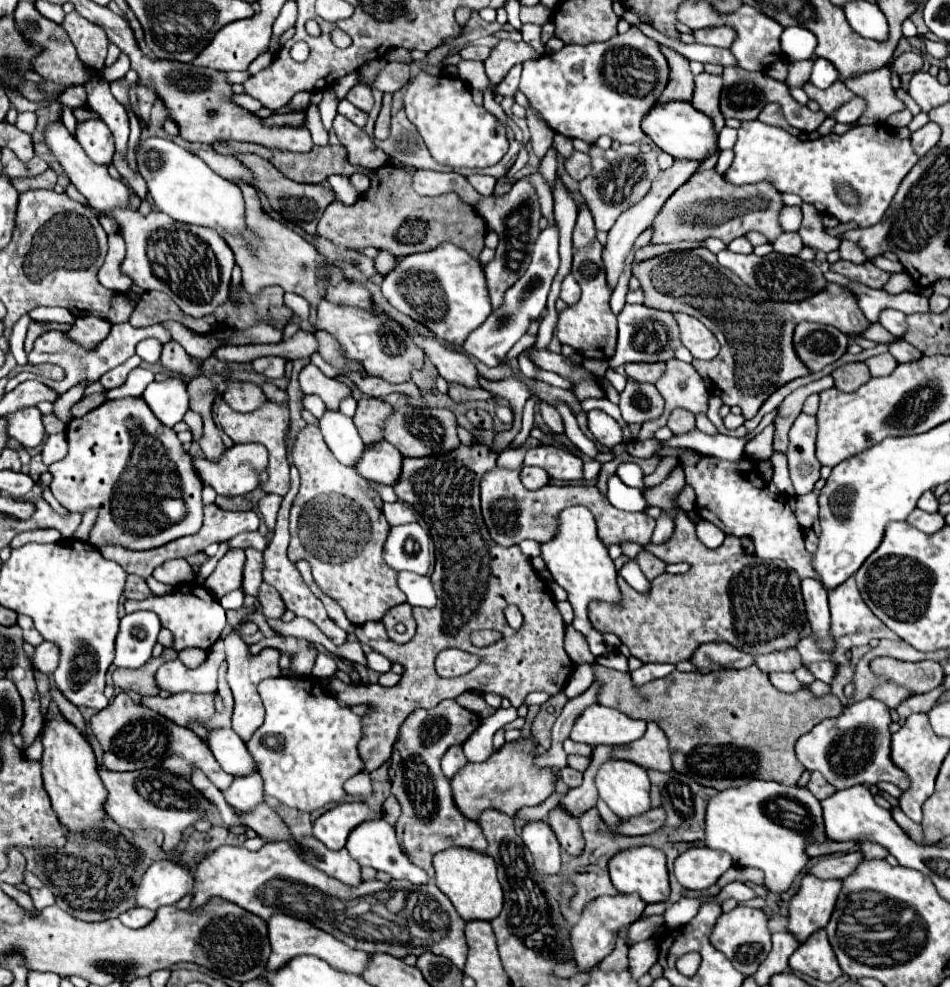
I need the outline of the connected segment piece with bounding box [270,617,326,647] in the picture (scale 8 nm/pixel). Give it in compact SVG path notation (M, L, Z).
M296 617L292 623L284 623L284 621L272 621L270 627L278 629L280 635L292 635L298 639L306 639L310 643L322 643L326 647L326 635L308 619L304 617Z

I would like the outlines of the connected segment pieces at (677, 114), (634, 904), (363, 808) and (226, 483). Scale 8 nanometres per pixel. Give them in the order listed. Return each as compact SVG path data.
M672 101L666 105L654 105L642 121L646 135L674 159L706 159L718 151L718 137L712 127L712 119L696 111L690 103Z
M614 895L614 897L600 897L586 905L580 921L572 927L570 939L572 939L572 959L580 971L588 971L596 967L606 955L612 953L614 941L620 927L632 925L636 919L642 917L646 903L638 895Z
M360 801L342 803L326 811L314 821L312 835L320 839L328 849L338 851L346 845L346 839L352 827L358 827L360 823L372 821L372 819L376 819L376 813L366 803L360 803Z
M248 443L248 445L234 445L232 449L226 449L222 457L216 461L208 461L206 457L194 457L194 467L196 475L200 475L202 485L210 485L218 495L222 497L236 497L236 495L246 495L258 487L258 469L266 469L268 465L268 451L258 445L258 443Z

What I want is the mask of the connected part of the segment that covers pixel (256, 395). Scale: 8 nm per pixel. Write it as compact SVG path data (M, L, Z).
M228 381L222 399L236 411L254 411L266 401L266 395L250 381Z

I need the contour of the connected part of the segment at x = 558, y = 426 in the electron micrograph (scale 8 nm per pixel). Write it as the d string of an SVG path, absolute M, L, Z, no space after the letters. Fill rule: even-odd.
M542 403L542 405L540 405L540 411L542 411L542 417L544 417L546 425L548 425L554 433L564 435L564 421L562 421L560 413L558 413L554 407L550 407L548 403Z

